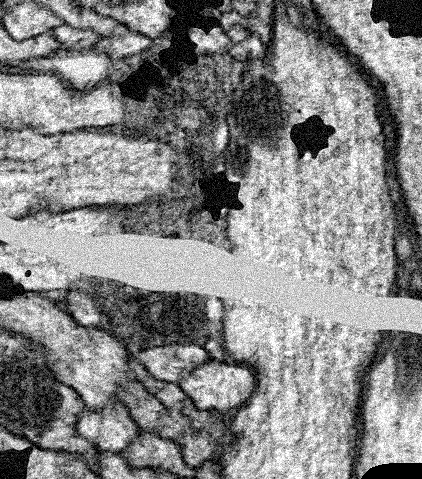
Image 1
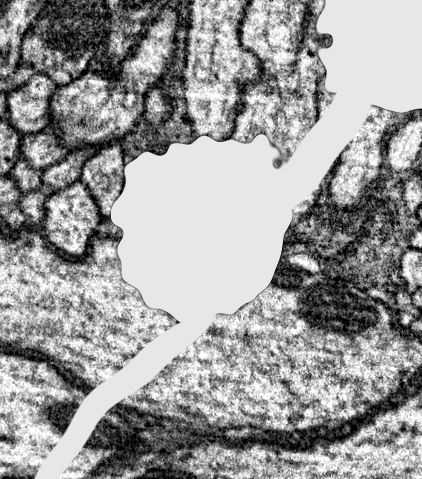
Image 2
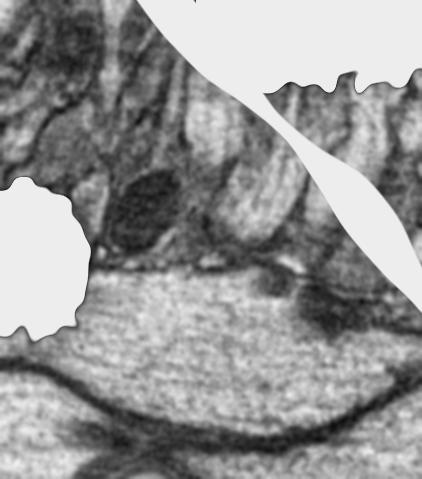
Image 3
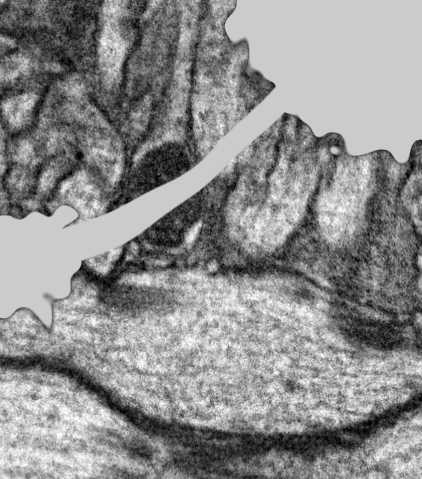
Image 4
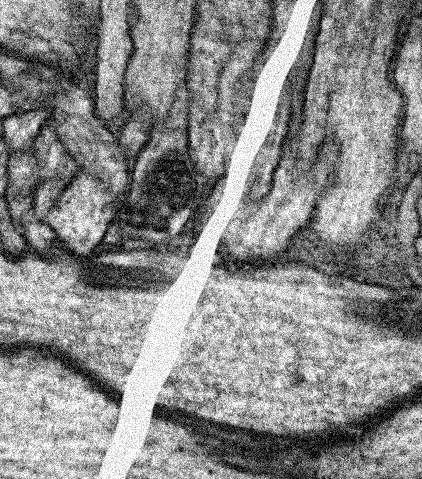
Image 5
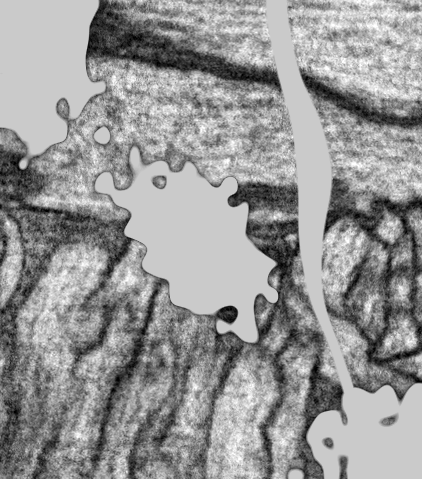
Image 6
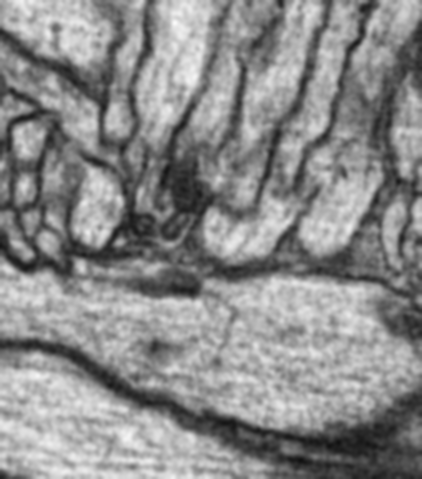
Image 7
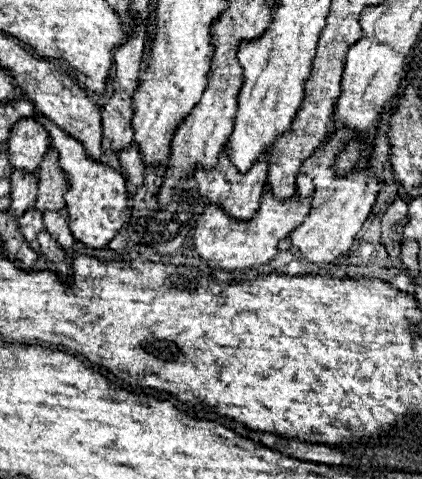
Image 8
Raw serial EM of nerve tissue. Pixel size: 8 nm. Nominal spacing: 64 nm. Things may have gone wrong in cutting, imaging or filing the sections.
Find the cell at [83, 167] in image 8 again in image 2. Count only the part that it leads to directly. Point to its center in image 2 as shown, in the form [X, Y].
[72, 216]

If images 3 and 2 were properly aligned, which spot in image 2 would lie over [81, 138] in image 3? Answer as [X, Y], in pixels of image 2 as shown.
[88, 113]

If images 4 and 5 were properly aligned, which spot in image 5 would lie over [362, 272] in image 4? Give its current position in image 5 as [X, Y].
[360, 253]

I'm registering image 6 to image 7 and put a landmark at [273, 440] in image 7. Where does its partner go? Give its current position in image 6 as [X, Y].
[120, 47]

